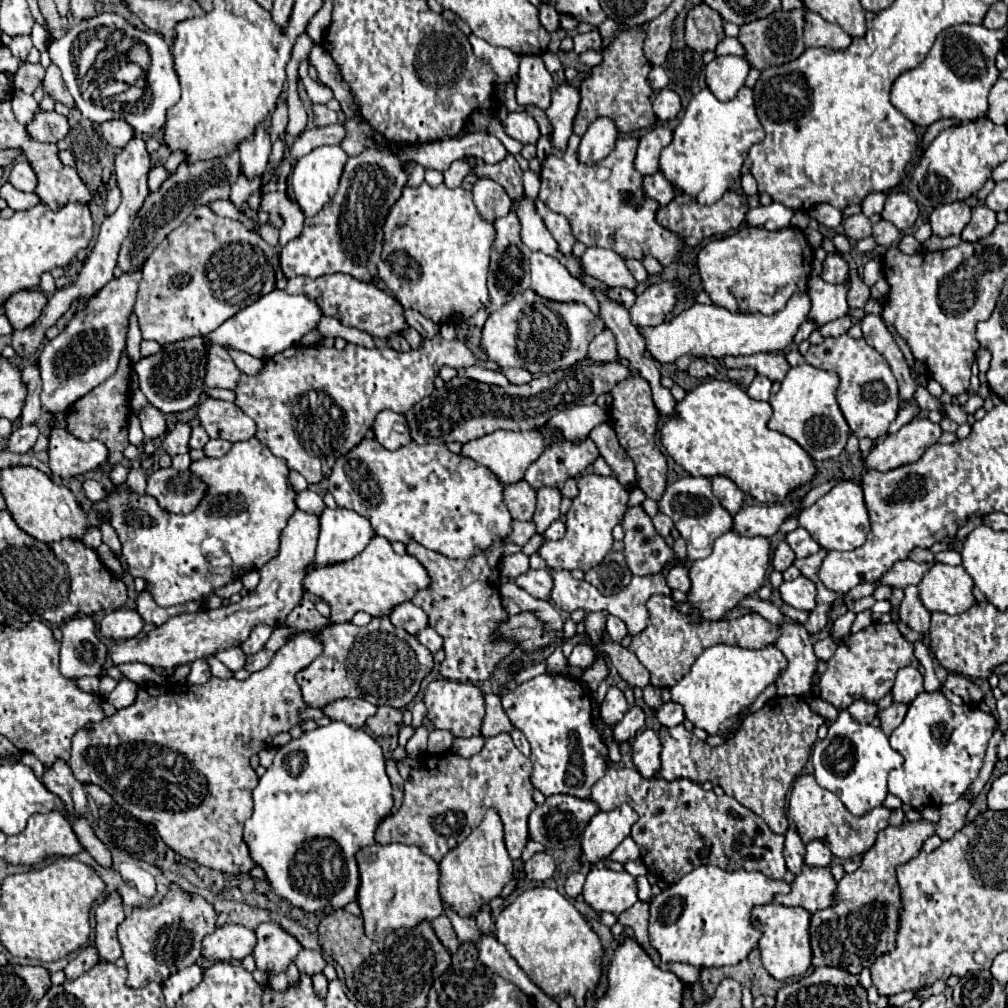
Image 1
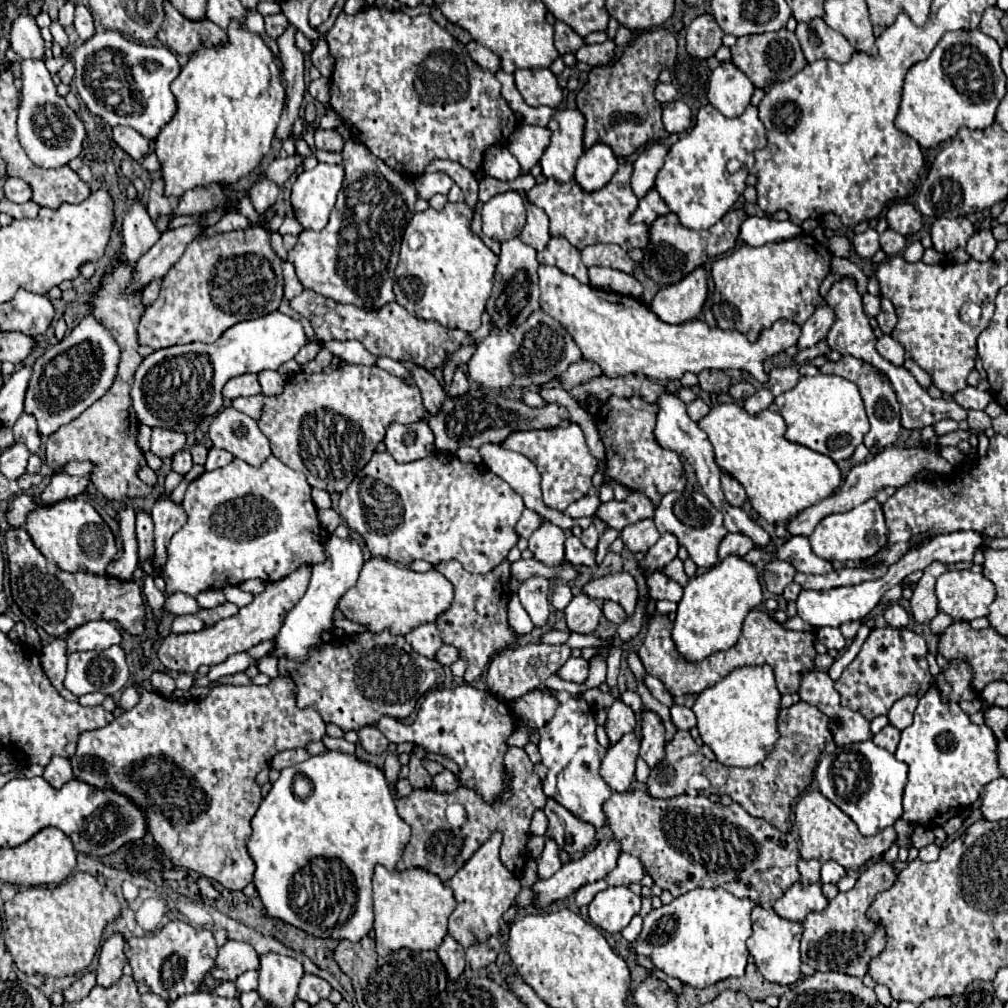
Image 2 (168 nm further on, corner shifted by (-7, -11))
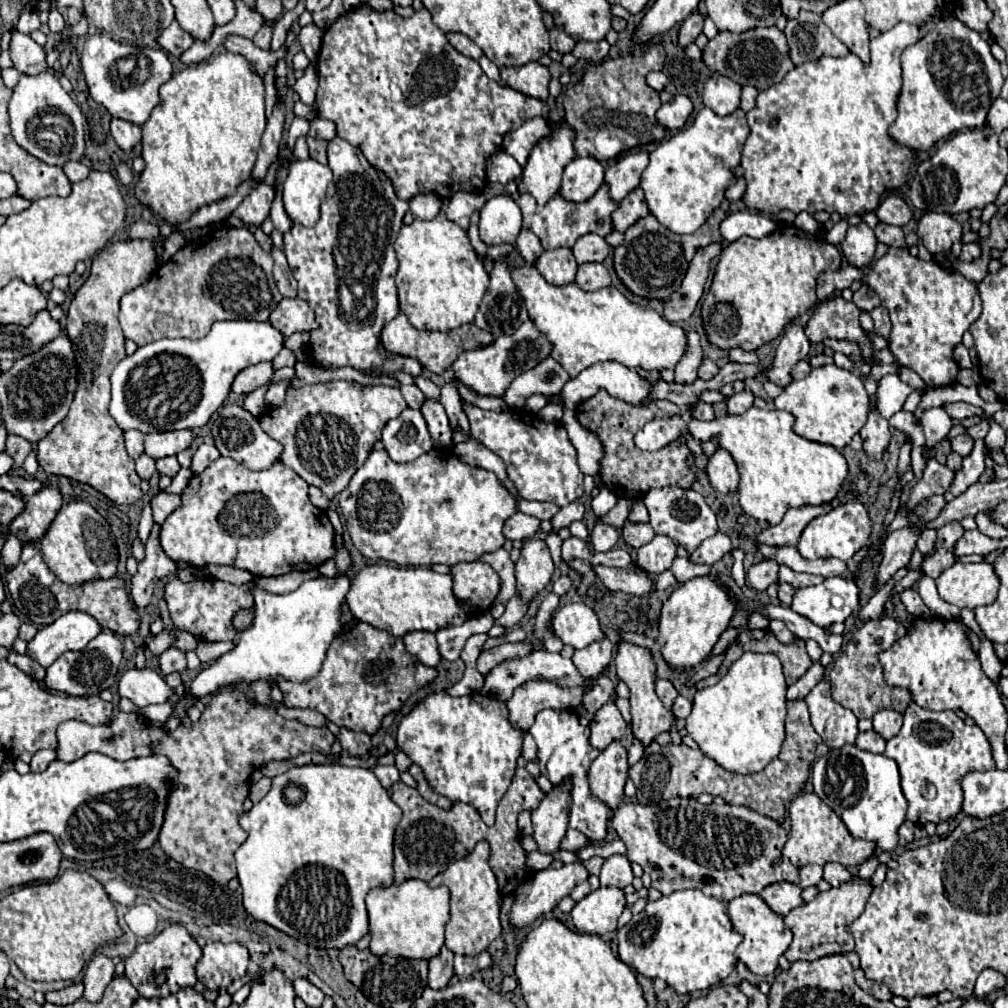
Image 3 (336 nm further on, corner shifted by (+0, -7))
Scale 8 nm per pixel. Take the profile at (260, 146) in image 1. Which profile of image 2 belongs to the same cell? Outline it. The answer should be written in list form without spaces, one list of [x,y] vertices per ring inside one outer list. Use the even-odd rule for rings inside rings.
[[[258,177],[258,181],[250,189],[250,201],[258,213],[266,213],[274,207],[280,197],[280,187],[276,183],[266,183],[266,179]]]

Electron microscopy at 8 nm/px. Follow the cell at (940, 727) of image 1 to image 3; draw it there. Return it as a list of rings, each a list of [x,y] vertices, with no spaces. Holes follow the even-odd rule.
[[[915,701],[905,709],[901,731],[887,741],[885,755],[895,759],[899,765],[901,789],[909,803],[907,821],[915,825],[941,823],[961,813],[963,775],[993,767],[989,741],[977,725],[965,725],[955,711],[929,711],[919,707]]]

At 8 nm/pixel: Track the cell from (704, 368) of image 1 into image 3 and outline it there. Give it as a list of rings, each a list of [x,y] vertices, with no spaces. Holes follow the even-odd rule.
[[[703,359],[703,361],[701,361],[701,367],[699,367],[699,379],[709,381],[709,379],[713,379],[717,373],[719,373],[719,367],[717,367],[711,359]]]

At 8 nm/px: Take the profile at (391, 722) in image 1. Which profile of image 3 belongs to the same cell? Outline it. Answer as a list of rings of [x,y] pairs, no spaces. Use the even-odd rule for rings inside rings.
[[[341,729],[337,739],[341,741],[343,749],[349,751],[349,755],[355,755],[355,757],[367,755],[369,749],[371,749],[371,735],[367,735],[367,733],[355,733],[351,729]]]

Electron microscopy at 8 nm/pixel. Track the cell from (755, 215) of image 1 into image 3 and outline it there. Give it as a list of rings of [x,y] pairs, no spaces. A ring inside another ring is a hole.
[[[737,211],[731,213],[723,223],[721,223],[721,235],[725,241],[737,241],[743,235],[749,235],[753,239],[767,237],[775,229],[779,229],[779,221],[773,221],[757,211]]]

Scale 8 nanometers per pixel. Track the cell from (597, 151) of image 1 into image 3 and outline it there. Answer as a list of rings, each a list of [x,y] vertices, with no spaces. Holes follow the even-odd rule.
[[[575,157],[565,167],[561,193],[569,201],[585,201],[601,187],[603,175],[605,167],[595,157]]]

